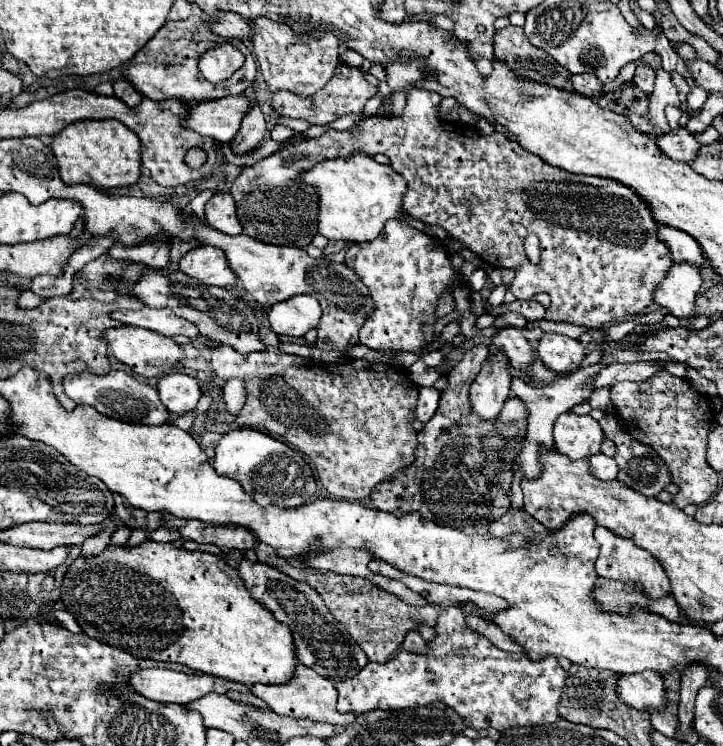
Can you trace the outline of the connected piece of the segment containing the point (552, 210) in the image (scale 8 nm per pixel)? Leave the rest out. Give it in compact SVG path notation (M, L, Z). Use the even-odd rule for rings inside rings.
M411 89L407 93L405 115L401 117L367 117L357 133L329 129L317 139L291 145L255 165L245 167L229 189L237 205L237 217L243 233L269 245L307 249L311 239L317 235L317 193L313 193L307 185L301 185L297 181L297 173L301 173L301 169L309 169L313 161L321 161L323 157L349 157L349 153L355 151L369 155L383 153L389 157L391 167L407 179L403 209L427 225L443 227L489 265L515 269L517 299L531 299L541 291L549 293L551 305L545 319L607 329L617 321L643 313L645 307L653 303L653 293L673 267L673 259L669 247L657 235L657 227L661 223L655 221L645 199L615 179L575 175L559 167L551 167L541 157L525 151L519 143L507 139L499 131L483 135L461 121L439 121L435 113L439 103L439 93ZM529 233L535 233L541 241L541 261L537 265L533 265L525 255L523 241Z

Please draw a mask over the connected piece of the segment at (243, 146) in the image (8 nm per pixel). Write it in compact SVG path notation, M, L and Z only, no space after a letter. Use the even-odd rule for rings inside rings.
M249 85L245 89L245 97L249 99L251 107L247 111L247 115L243 117L241 121L241 127L237 131L237 135L233 137L231 141L231 147L235 153L247 153L247 151L253 151L263 135L265 135L265 117L261 113L261 105L259 105L259 99L257 99L257 91L253 85Z

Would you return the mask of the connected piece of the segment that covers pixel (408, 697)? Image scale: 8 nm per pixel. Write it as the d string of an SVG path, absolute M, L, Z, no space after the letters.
M447 607L441 611L435 623L435 637L427 643L427 653L409 653L401 649L393 659L385 663L367 663L359 675L347 681L339 681L335 687L339 691L337 709L341 713L367 713L373 709L415 709L429 703L445 703L455 709L469 727L475 729L507 729L507 727L525 727L525 725L545 725L559 719L557 701L561 699L561 689L565 685L567 673L557 663L557 657L547 655L541 661L531 661L525 655L511 655L507 651L497 649L485 635L475 633L465 623L465 613L457 607Z

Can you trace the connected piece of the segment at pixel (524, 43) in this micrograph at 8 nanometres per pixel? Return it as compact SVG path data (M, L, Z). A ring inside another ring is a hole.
M509 25L495 33L495 59L505 63L517 77L539 83L551 79L551 85L557 85L557 89L563 89L571 77L549 53L529 43L523 27Z

